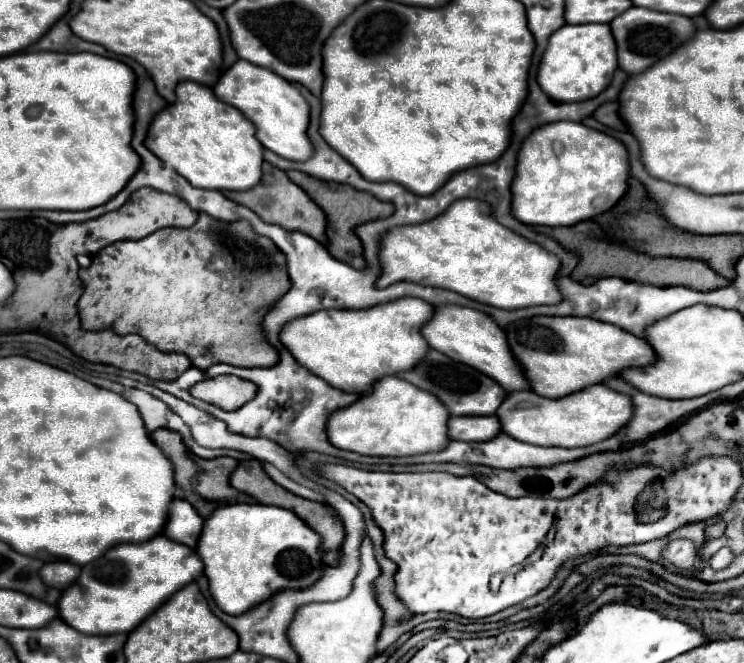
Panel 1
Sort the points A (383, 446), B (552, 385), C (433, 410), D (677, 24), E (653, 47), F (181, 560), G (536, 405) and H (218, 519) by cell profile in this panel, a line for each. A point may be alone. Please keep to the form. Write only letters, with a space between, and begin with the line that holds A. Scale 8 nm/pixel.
A C
B
D E
F
G
H

